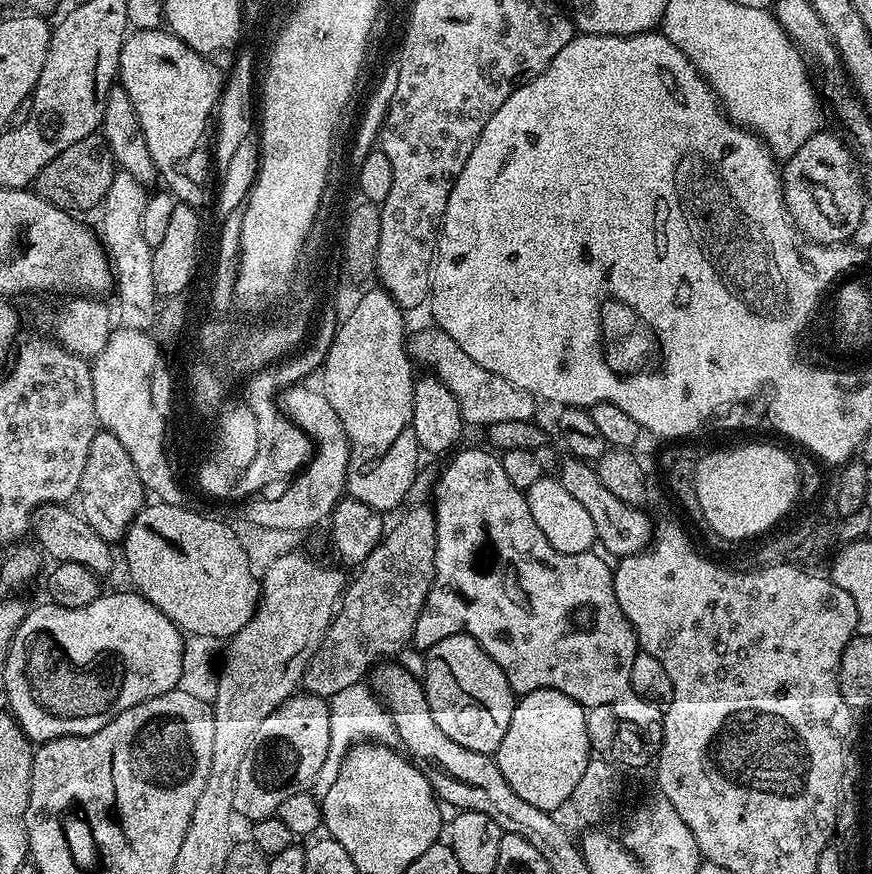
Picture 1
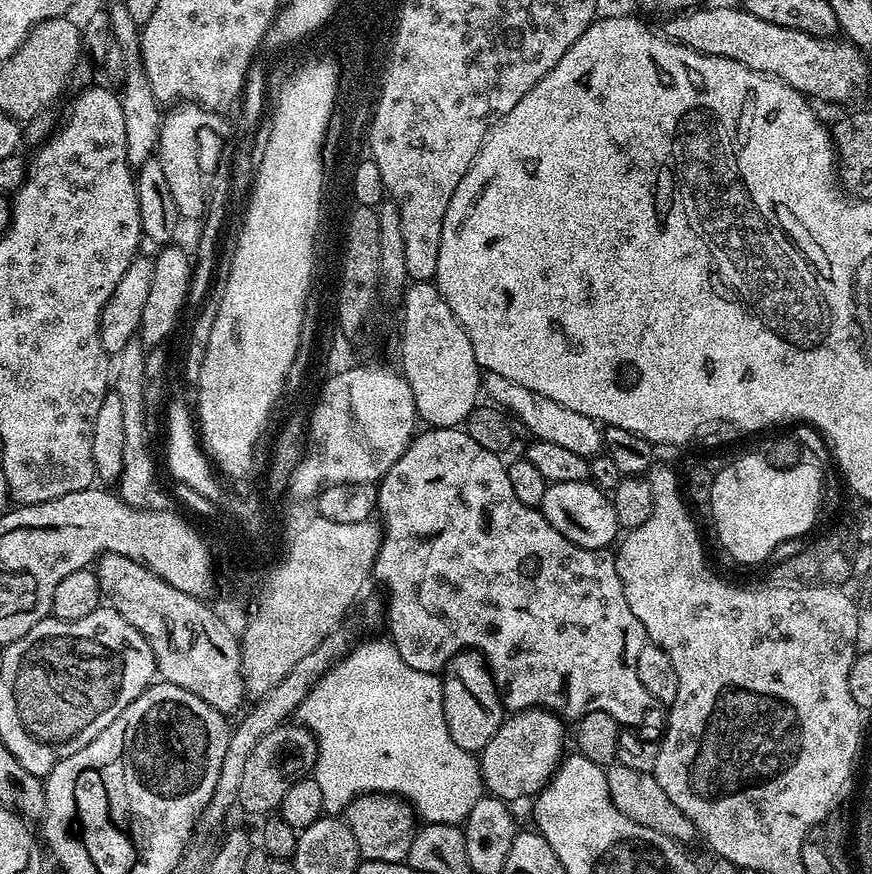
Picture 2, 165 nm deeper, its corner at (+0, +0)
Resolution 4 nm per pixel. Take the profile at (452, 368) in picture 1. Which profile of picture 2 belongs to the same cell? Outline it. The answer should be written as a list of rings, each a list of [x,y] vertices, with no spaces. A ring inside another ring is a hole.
[[[485,371],[483,373],[482,388],[493,405],[511,414],[517,421],[520,419],[533,432],[531,435],[535,439],[554,442],[554,446],[562,446],[565,450],[570,450],[585,458],[591,458],[601,451],[601,425],[595,420],[586,418],[586,414],[578,414],[578,410],[566,410],[566,406],[554,402],[554,398],[546,398],[546,394],[526,390],[526,386],[518,386],[518,382],[510,382],[497,372]]]

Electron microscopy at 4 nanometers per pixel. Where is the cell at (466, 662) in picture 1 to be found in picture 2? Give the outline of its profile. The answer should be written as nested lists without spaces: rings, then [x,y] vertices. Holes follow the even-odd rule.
[[[465,650],[454,658],[450,658],[447,666],[442,670],[442,683],[444,685],[444,713],[446,726],[450,726],[450,738],[454,738],[454,742],[458,742],[462,750],[473,754],[483,752],[490,738],[494,738],[494,734],[506,719],[504,701],[496,688],[496,683],[492,681],[492,673],[489,672],[488,665],[484,663],[483,656],[475,650]]]

